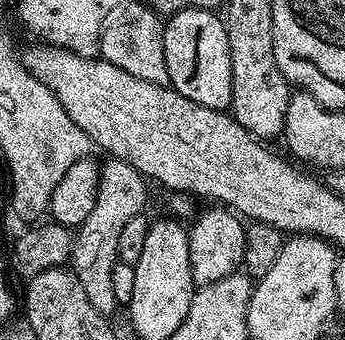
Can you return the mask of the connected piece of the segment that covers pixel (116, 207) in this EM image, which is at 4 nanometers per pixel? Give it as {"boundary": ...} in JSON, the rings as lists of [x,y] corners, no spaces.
{"boundary":[[[112,156],[100,163],[99,192],[95,200],[95,208],[91,208],[91,216],[76,227],[73,240],[73,256],[71,268],[75,276],[79,276],[79,284],[83,284],[83,292],[87,292],[87,300],[100,314],[112,316],[119,310],[115,300],[115,291],[111,281],[111,272],[115,272],[117,253],[119,252],[119,236],[127,220],[142,213],[145,206],[145,185],[147,179],[136,167]]]}

